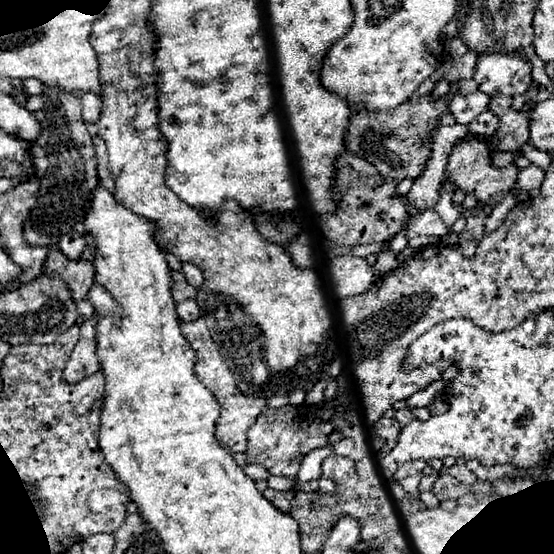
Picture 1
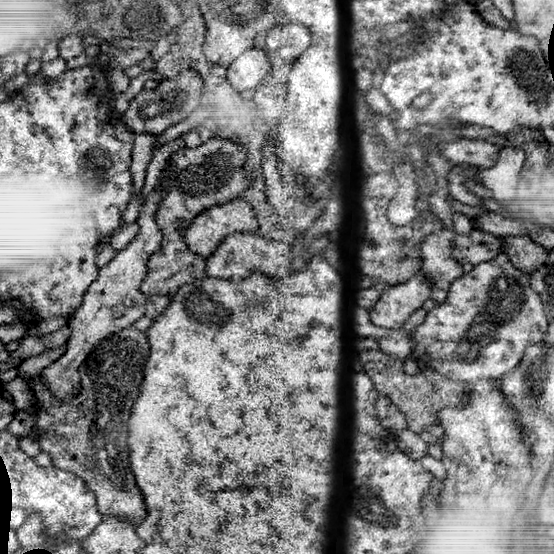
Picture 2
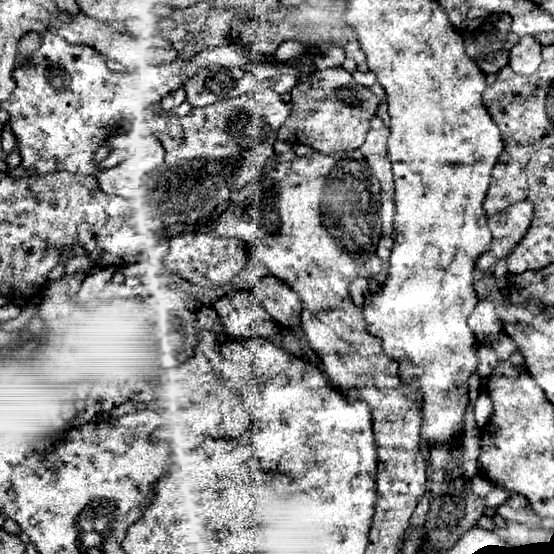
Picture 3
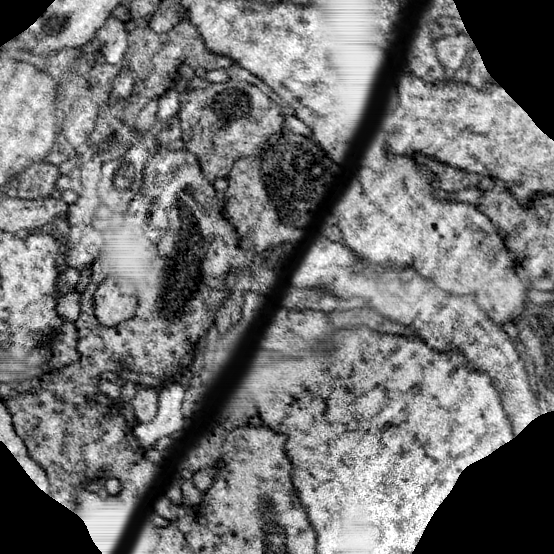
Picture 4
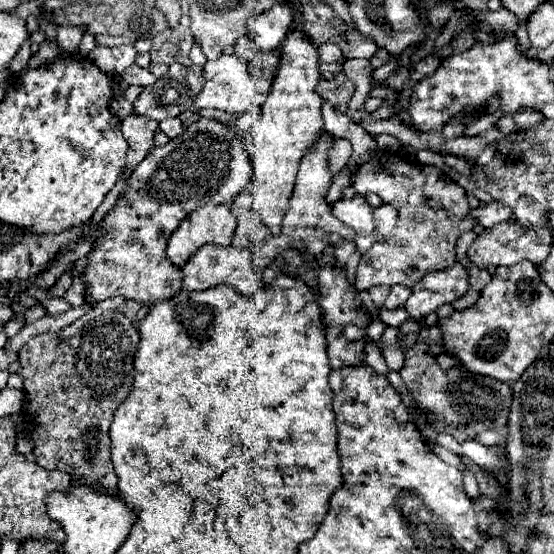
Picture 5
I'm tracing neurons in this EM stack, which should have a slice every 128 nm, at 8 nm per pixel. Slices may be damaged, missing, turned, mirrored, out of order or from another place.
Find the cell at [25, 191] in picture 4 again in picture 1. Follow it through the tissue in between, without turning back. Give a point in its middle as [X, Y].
[445, 488]

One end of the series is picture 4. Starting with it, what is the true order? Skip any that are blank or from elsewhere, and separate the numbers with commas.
4, 3, 1, 5, 2

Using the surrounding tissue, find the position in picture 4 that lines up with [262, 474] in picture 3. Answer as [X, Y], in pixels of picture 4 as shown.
[384, 430]

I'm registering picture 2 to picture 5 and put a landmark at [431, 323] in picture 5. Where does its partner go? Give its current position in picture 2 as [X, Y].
[407, 322]

